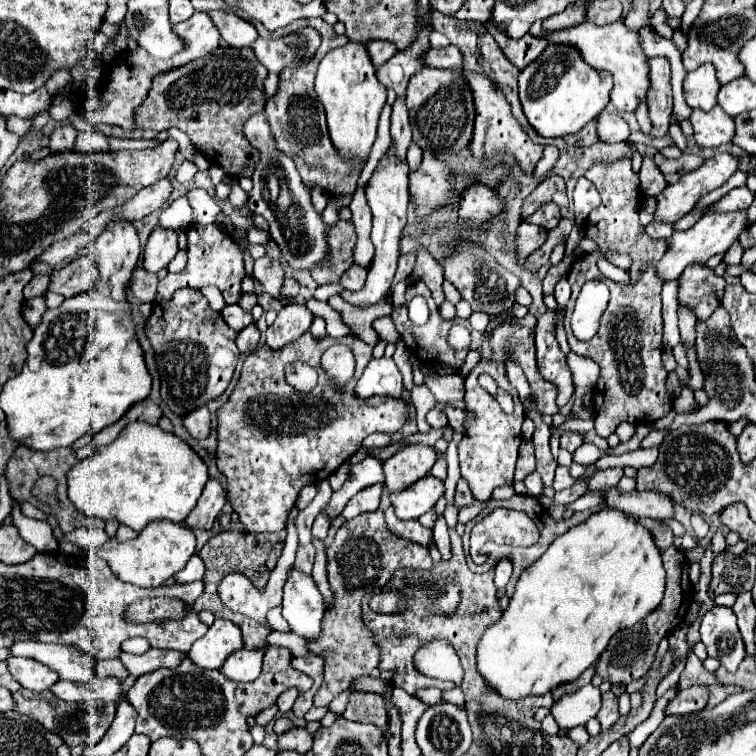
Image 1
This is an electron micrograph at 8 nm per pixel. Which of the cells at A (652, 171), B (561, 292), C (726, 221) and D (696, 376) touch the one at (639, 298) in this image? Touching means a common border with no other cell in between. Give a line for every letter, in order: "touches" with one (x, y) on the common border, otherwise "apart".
A: touches (640, 183)
B: touches (570, 291)
C: touches (659, 262)
D: apart

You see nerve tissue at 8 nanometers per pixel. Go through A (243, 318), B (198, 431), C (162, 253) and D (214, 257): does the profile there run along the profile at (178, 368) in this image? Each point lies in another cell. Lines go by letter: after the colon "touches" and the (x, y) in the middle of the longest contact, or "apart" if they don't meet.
A: touches (227, 324)
B: touches (194, 409)
C: apart
D: touches (176, 290)

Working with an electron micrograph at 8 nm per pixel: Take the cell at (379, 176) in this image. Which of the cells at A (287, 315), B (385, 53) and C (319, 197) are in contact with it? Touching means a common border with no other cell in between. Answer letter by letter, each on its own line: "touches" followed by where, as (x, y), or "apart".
A: apart
B: apart
C: apart

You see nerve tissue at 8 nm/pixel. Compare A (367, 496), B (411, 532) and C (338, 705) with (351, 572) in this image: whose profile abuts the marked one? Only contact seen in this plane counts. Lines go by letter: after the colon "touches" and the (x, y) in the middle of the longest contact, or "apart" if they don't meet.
A: touches (362, 513)
B: touches (399, 536)
C: touches (339, 694)

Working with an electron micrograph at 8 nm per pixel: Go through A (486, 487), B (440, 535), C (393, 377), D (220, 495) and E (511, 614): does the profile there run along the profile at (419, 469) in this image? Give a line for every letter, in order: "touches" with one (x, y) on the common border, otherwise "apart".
A: apart
B: apart
C: apart
D: apart
E: apart

